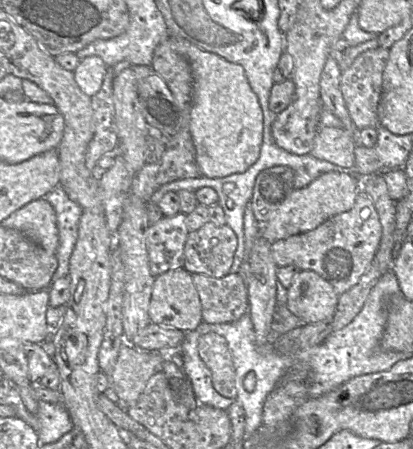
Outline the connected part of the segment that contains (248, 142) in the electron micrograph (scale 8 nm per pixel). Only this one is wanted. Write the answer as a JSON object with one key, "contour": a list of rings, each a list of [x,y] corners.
{"contour":[[[170,35],[189,61],[193,76],[190,133],[201,176],[223,178],[243,173],[259,158],[263,142],[263,111],[242,66],[204,51],[188,40]]]}

